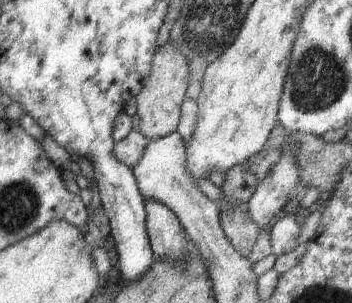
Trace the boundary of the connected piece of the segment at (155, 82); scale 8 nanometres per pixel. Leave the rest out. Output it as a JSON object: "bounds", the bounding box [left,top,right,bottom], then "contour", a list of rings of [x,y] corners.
{"bounds":[136,42,189,141],"contour":[[[169,42],[158,48],[152,59],[151,75],[136,97],[137,114],[141,119],[141,124],[139,124],[140,134],[153,141],[177,131],[181,117],[181,104],[186,99],[188,85],[189,68],[180,50],[177,50]]]}

